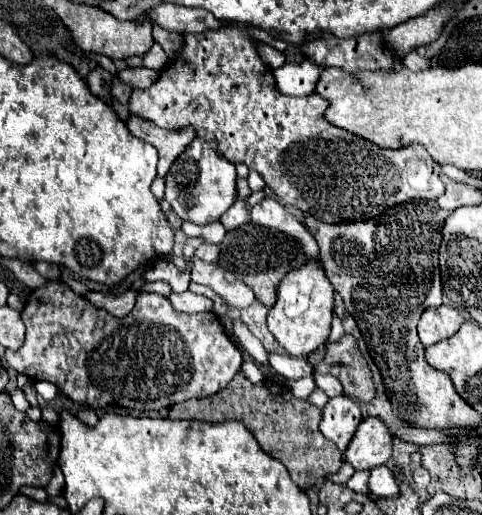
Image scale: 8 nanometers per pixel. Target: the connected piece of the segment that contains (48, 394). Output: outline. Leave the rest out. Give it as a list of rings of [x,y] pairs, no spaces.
[[[35,382],[35,390],[37,390],[37,394],[39,394],[43,400],[47,400],[47,402],[53,402],[55,398],[59,398],[59,390],[57,390],[57,386],[51,384],[51,382]]]

